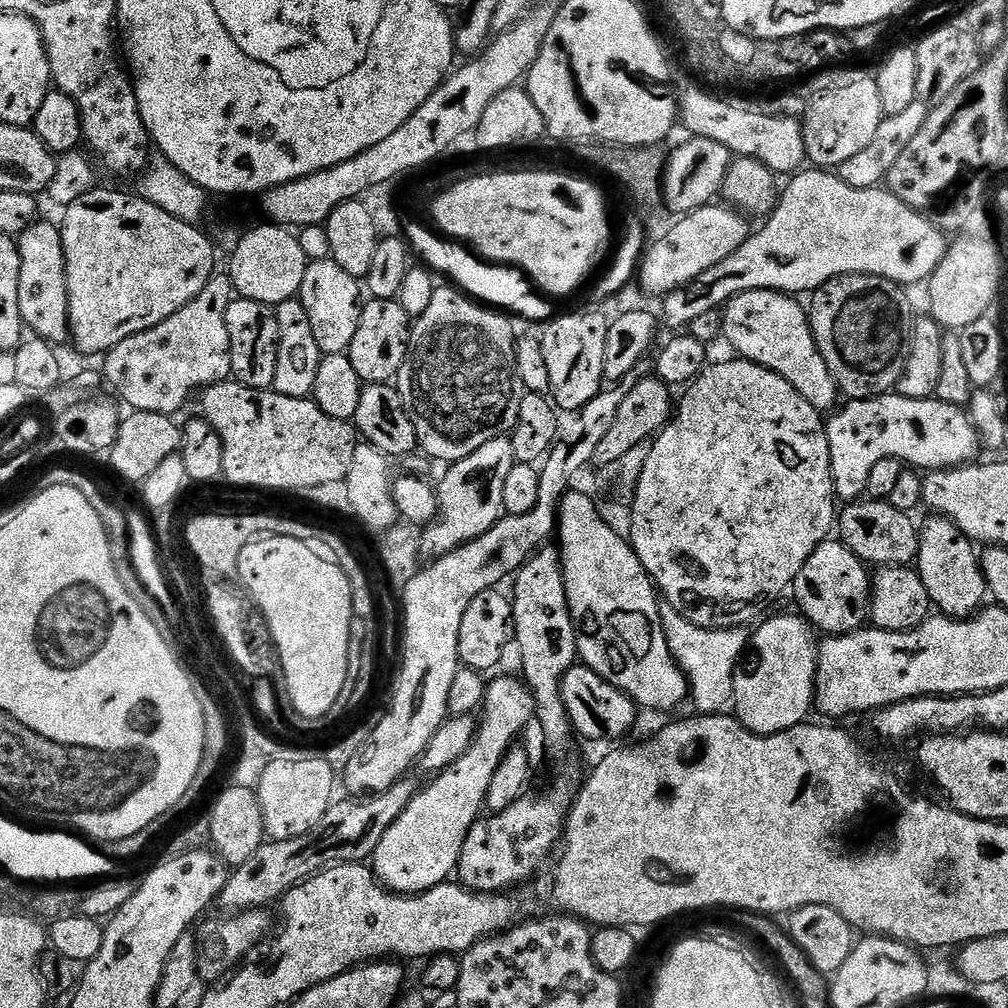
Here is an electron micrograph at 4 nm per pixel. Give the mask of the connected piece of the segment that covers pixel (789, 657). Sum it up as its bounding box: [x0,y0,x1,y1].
[734,612,818,734]

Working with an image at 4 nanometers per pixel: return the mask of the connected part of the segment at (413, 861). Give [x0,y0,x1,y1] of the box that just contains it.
[370,675,536,894]

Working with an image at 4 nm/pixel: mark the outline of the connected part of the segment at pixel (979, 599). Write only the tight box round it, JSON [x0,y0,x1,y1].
[918,515,990,618]

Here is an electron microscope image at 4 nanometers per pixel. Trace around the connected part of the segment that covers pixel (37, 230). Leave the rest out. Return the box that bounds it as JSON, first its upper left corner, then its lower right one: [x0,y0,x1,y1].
[18,222,68,342]

